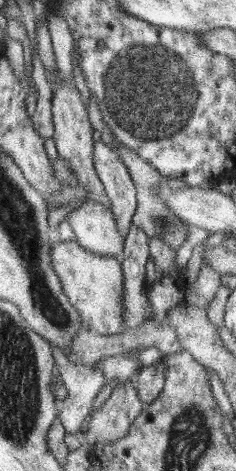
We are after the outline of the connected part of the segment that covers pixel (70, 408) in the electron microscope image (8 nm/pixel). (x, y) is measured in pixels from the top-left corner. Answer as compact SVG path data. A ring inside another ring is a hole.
M51 345L51 350L54 353L54 359L56 359L57 376L61 379L63 387L68 392L68 396L60 401L60 421L65 431L72 434L79 434L82 421L91 413L96 395L98 395L101 388L108 382L108 379L106 379L100 369L94 369L92 367L93 365L86 366L84 364L70 362L70 359L65 356L65 352L58 346Z

